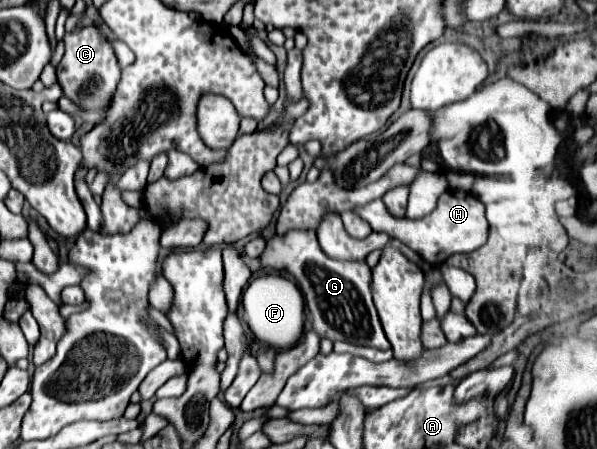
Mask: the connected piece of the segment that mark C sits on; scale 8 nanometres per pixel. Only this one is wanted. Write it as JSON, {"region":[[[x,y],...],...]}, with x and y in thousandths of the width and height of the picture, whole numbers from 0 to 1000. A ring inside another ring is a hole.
{"region":[[[139,56],[129,69],[109,73],[106,91],[109,118],[95,145],[95,180],[106,198],[106,216],[119,220],[142,247],[179,247],[203,171],[189,100],[166,73],[159,56]]]}

